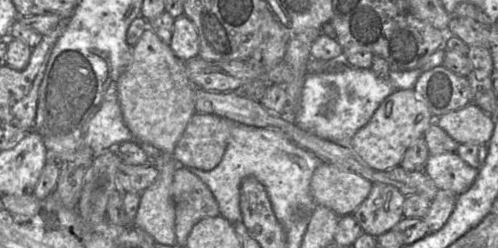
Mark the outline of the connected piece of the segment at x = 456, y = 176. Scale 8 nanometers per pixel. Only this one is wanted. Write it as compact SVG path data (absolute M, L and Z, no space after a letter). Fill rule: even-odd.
M455 152L429 155L424 172L439 190L449 190L456 195L466 192L478 175L478 169L468 165Z

